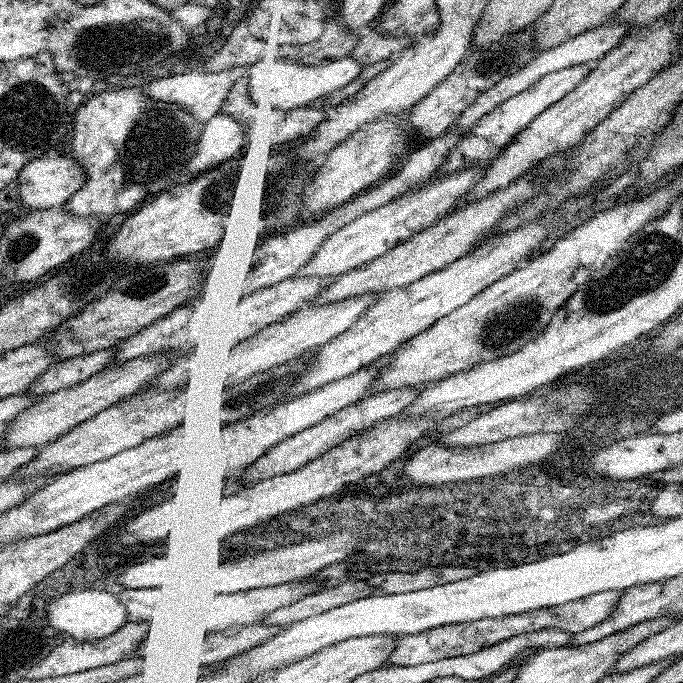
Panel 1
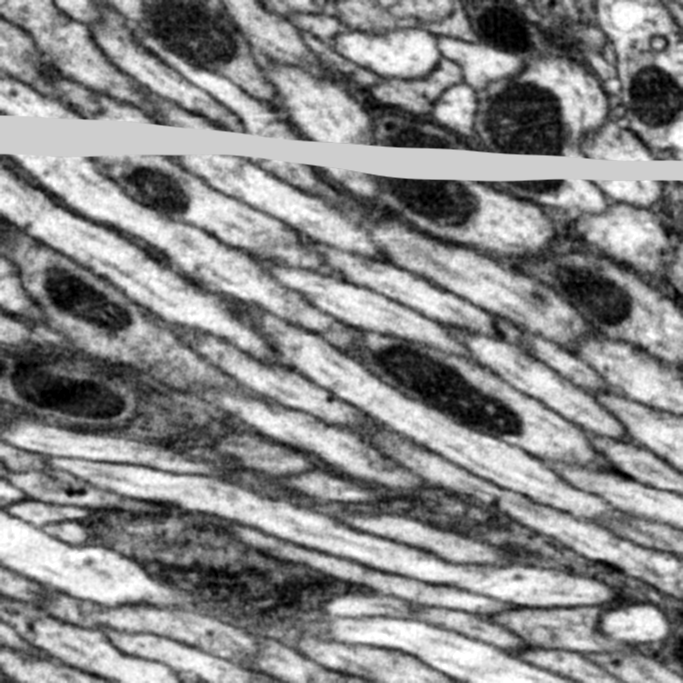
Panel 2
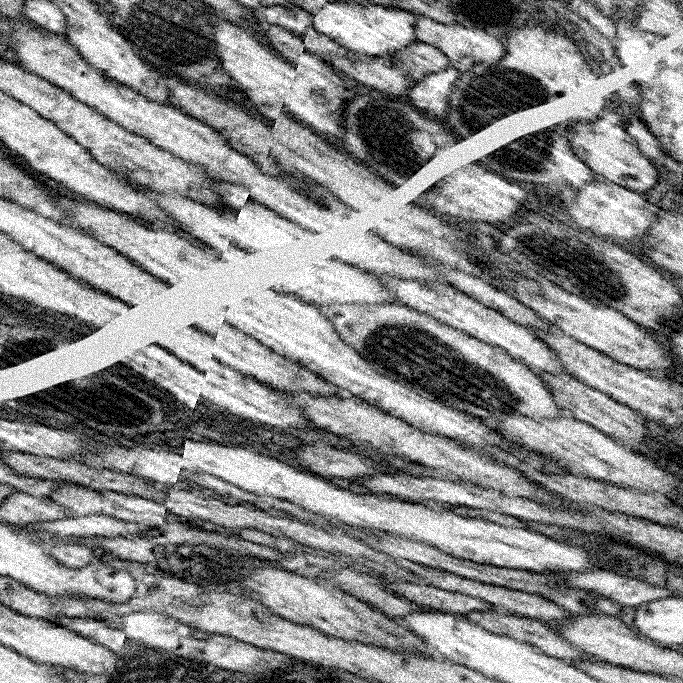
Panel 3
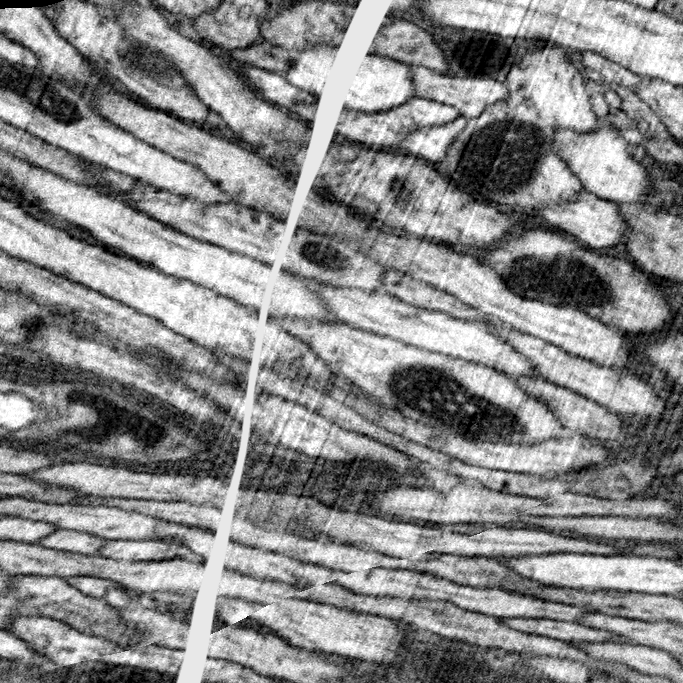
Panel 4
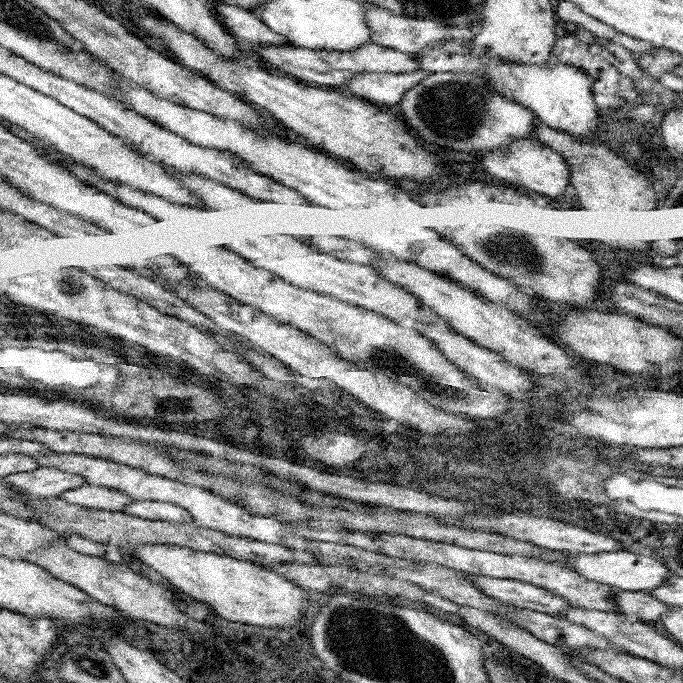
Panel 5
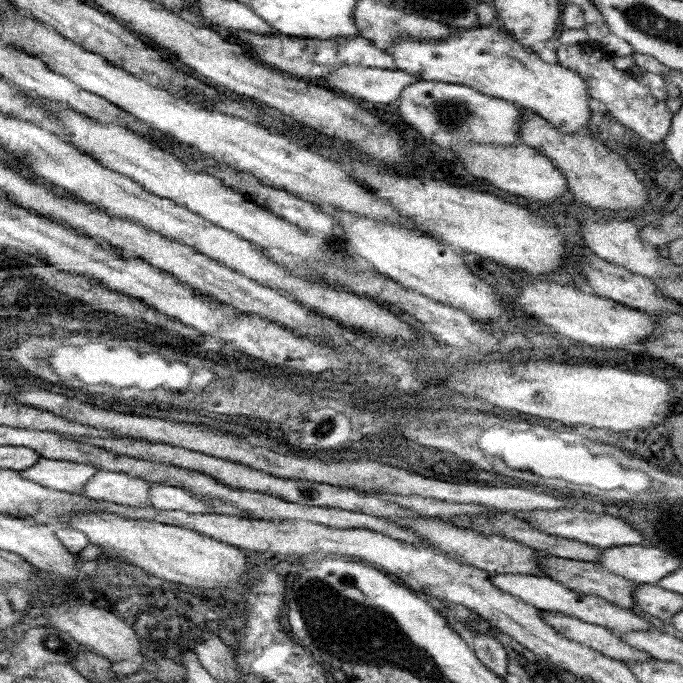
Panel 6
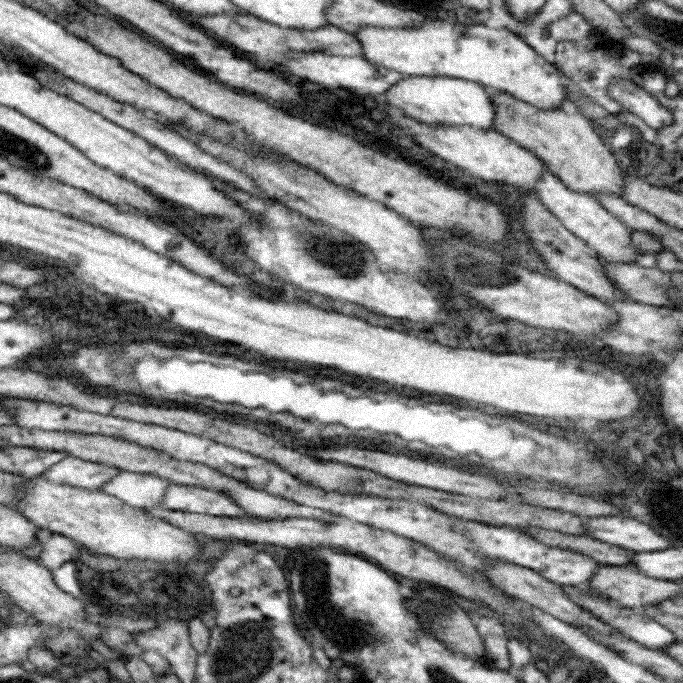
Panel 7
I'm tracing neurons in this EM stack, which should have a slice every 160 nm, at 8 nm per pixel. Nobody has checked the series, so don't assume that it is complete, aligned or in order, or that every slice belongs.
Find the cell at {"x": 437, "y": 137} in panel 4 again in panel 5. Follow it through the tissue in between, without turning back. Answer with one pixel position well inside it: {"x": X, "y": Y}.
{"x": 389, "y": 88}

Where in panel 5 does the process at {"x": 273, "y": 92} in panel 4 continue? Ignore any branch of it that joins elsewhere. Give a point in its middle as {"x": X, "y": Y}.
{"x": 245, "y": 24}

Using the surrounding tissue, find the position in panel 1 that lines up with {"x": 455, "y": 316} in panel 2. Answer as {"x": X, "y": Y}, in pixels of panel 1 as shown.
{"x": 270, "y": 307}

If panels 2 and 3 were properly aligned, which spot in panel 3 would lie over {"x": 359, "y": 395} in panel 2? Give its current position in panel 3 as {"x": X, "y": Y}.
{"x": 367, "y": 390}

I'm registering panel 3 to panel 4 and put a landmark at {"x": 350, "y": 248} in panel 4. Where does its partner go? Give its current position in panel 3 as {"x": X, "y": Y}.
{"x": 333, "y": 185}

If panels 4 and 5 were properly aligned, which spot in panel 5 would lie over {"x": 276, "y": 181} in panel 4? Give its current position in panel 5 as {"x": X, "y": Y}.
{"x": 264, "y": 130}

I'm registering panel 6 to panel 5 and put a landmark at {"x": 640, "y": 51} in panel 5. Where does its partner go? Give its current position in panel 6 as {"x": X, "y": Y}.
{"x": 653, "y": 72}

